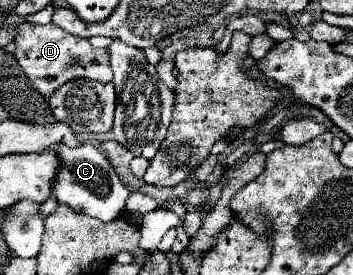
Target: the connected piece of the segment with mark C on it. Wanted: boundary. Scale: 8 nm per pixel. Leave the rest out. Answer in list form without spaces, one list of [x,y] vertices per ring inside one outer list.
[[[58,142],[44,150],[54,152],[60,158],[58,174],[52,180],[52,192],[60,204],[66,204],[72,210],[80,210],[92,218],[102,220],[102,222],[110,222],[124,212],[126,198],[130,196],[130,190],[120,182],[118,174],[114,172],[114,168],[106,160],[106,156],[96,146],[82,144],[78,148],[68,148]]]

